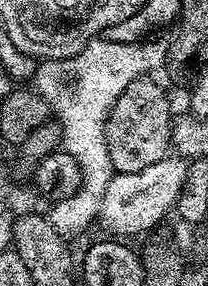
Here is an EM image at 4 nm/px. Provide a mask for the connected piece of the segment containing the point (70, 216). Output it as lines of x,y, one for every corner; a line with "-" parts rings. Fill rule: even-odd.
96,37
84,43
73,58
66,60
49,59
38,64
33,80
34,90
47,102
51,114
62,130
62,150
77,161
83,174
83,184
75,195
68,199
58,200
49,211
53,229
61,233
63,238
71,241
92,222
96,222
99,210
105,197
105,189
109,189
112,177
109,149
105,141
105,125
117,97
125,93
125,89
133,81
150,76
169,59
168,44
142,41
122,44
118,41
107,41

